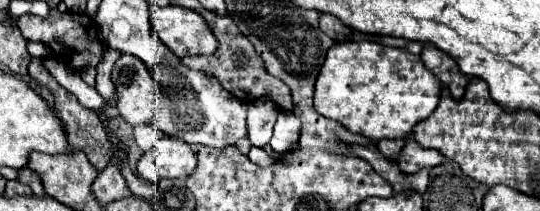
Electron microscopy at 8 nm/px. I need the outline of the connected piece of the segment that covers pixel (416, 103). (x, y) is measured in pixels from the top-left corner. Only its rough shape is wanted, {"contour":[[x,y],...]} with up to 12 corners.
{"contour":[[335,43],[315,111],[371,141],[407,139],[441,83],[417,55]]}

